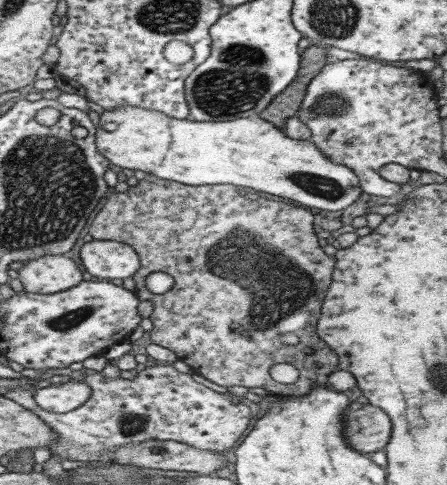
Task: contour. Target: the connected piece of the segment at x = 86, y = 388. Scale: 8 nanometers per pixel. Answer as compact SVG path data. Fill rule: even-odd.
M70 380L60 385L51 385L34 392L34 399L44 410L65 413L82 406L92 394L92 387L86 380Z

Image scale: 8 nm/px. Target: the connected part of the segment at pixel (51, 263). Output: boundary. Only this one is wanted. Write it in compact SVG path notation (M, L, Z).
M66 255L27 260L17 272L24 290L43 295L68 290L84 280L78 264Z

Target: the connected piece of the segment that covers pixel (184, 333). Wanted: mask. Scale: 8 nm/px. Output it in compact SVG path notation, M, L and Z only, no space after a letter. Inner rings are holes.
M147 174L135 186L130 186L127 192L108 193L106 204L104 208L98 212L94 221L89 228L89 234L92 235L93 240L115 240L121 243L132 246L138 253L140 259L140 268L133 276L135 282L134 293L140 300L150 300L153 305L153 312L148 317L153 322L153 329L149 332L151 335L152 344L157 344L168 350L175 352L178 360L184 360L194 372L201 374L204 378L218 384L218 386L246 386L246 388L264 388L268 394L281 396L304 396L310 392L313 383L328 382L328 375L338 370L338 355L328 347L317 336L317 322L321 315L321 306L331 285L332 273L335 268L335 259L327 255L320 244L318 243L317 234L314 232L313 222L315 218L314 213L311 213L307 208L297 208L291 204L284 204L284 202L274 202L274 200L266 200L266 198L258 198L258 200L248 200L245 198L244 191L235 187L234 185L211 185L202 187L188 186L182 183L177 183L170 180L164 180ZM154 272L164 272L169 274L174 280L173 288L164 294L154 294L146 287L146 276ZM296 318L296 330L298 330L298 318L300 318L300 328L304 328L306 324L312 324L312 336L308 340L308 347L314 349L313 353L304 352L304 342L298 342L296 346L288 346L283 342L282 335L292 332L292 320ZM280 362L288 362L299 370L299 378L292 384L282 384L274 381L270 377L271 366L280 364Z

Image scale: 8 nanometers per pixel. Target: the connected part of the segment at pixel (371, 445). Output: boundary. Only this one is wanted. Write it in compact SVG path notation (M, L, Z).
M353 401L344 415L344 436L356 452L370 455L388 444L392 434L389 416L376 405Z

